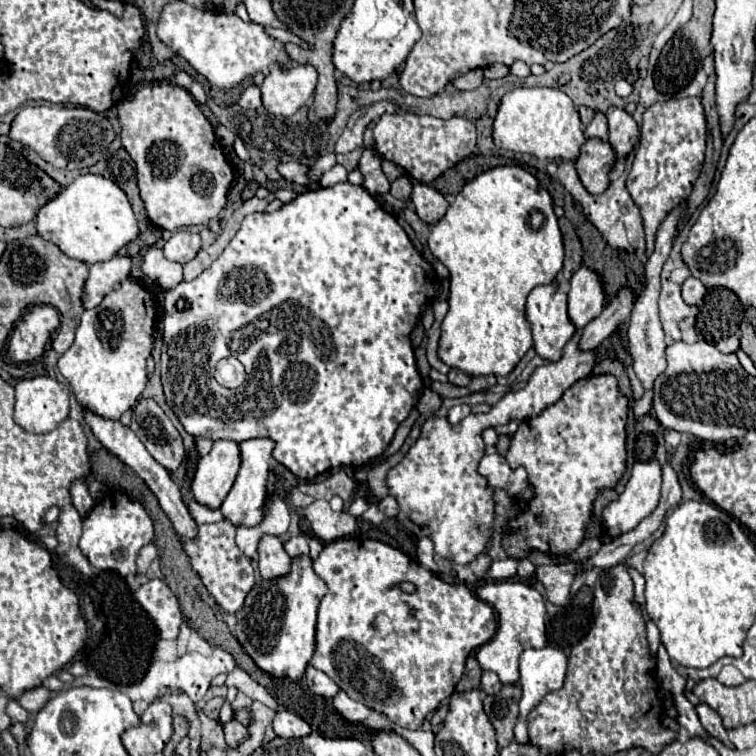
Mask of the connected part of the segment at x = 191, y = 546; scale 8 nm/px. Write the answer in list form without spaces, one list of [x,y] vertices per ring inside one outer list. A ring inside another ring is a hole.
[[[229,520],[215,524],[201,524],[199,538],[193,542],[183,542],[183,550],[187,552],[191,566],[201,576],[203,584],[209,586],[209,592],[217,600],[217,604],[225,608],[225,612],[239,612],[247,592],[255,584],[255,578],[251,560],[235,544],[235,526]]]

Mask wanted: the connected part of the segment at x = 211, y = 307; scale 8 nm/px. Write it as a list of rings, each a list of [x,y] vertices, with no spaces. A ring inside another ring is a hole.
[[[349,182],[335,184],[333,188],[317,188],[299,194],[295,200],[287,202],[281,210],[271,214],[251,214],[245,216],[239,232],[223,250],[223,254],[195,280],[181,282],[177,288],[169,290],[165,296],[165,320],[163,320],[163,352],[161,352],[161,380],[167,402],[173,406],[177,418],[185,426],[189,434],[195,438],[211,438],[211,440],[251,440],[251,438],[271,438],[275,440],[273,458],[281,462],[287,470],[291,470],[301,480],[313,480],[315,476],[327,472],[329,468],[339,466],[363,466],[381,456],[397,426],[409,416],[423,394],[423,380],[419,376],[415,364],[415,352],[411,346],[411,332],[417,326],[421,314],[425,312],[427,304],[437,298],[441,290],[441,282],[433,270],[433,266],[415,250],[411,240],[407,238],[405,230],[397,224],[397,220],[387,214],[375,198],[363,188],[353,186]],[[237,356],[237,360],[245,366],[247,382],[237,388],[225,388],[215,380],[215,366],[221,358]],[[253,378],[261,382],[251,384]]]

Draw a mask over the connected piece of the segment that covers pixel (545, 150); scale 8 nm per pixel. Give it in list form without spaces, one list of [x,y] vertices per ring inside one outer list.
[[[515,88],[499,100],[497,116],[493,120],[493,142],[497,148],[511,152],[523,152],[537,158],[565,158],[577,160],[581,146],[585,144],[581,132],[581,120],[571,98],[555,88]]]

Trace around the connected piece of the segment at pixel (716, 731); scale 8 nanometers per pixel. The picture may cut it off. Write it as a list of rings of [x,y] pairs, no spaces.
[[[697,704],[697,706],[695,706],[695,712],[697,712],[697,716],[699,716],[703,728],[705,728],[713,738],[721,740],[725,746],[733,746],[733,744],[729,742],[729,738],[727,738],[727,730],[723,728],[721,718],[719,718],[719,714],[717,714],[715,710],[711,710],[707,704]]]

